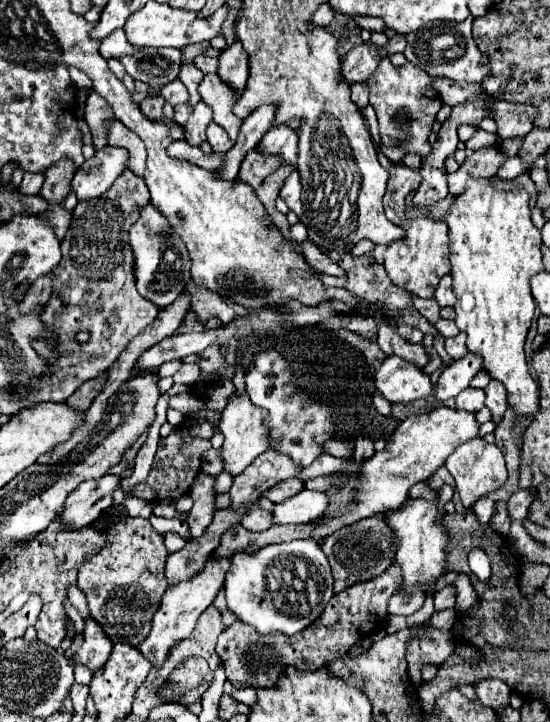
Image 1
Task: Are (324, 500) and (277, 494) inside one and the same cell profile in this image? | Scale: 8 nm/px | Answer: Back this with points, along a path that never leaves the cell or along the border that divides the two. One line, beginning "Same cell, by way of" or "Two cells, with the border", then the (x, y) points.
Two cells, with the border (276, 504), (283, 503), (284, 501), (286, 501), (286, 499), (290, 499), (290, 497), (298, 495), (298, 493), (304, 491), (305, 488)

